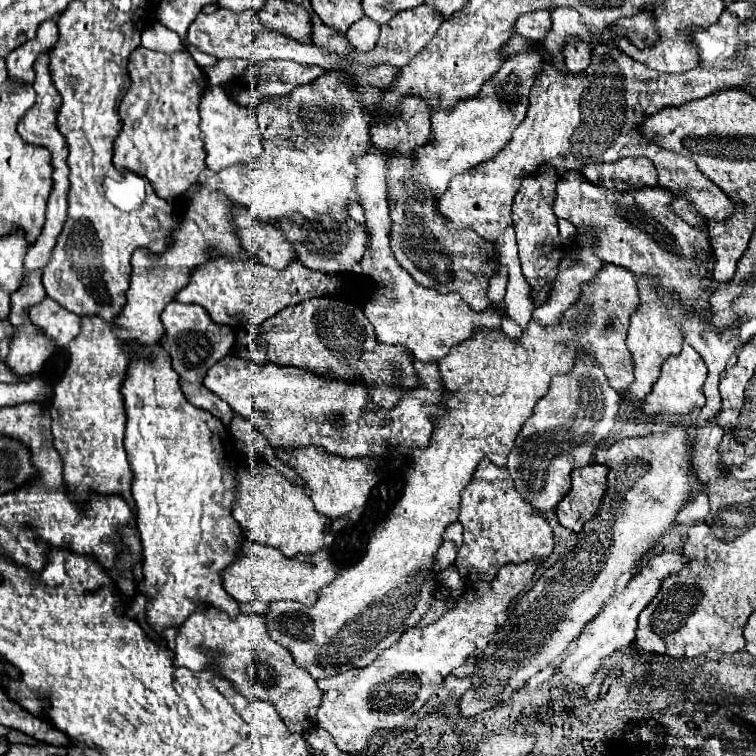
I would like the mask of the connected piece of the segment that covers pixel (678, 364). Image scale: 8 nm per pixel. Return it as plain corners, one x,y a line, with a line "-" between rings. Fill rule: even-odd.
683,344
683,350
675,356
669,356
661,368
661,376
657,378
653,392
645,398
645,402
641,404
641,410
645,414
657,416
663,412
669,414
689,414
693,408
701,408
705,404
705,396
703,396
703,382
707,376
707,366
703,362
703,358
689,346

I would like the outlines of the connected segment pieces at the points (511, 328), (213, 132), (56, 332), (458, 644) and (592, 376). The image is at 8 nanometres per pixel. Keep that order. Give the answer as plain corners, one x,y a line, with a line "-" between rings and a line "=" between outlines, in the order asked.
503,312
503,318
501,318
501,324
503,324
503,332
511,338
511,340
519,340
521,338
521,330
519,330
519,326
=
209,86
205,90
205,94
201,98
201,106
199,106
199,116
201,116
199,130
201,130
203,148
207,154
205,162
207,162
209,170
233,166
237,162
251,160
263,152
263,144
261,144
261,140
257,140
257,138
261,138
261,134
257,128
255,112
229,102
229,98
225,96
221,86
=
45,298
39,306
33,306
29,316
53,340
57,348
67,348
67,344
81,332
79,316
65,310
51,298
=
535,562
513,564
501,568
497,578
489,584
485,580
469,584
455,608
429,626
405,630
399,642
377,656
373,664
351,668
331,678
319,678
317,686
323,698
317,710
317,724
335,738
339,750
351,754
363,750
363,738
371,738
379,730
403,728
443,684
443,678
473,656
477,648
475,640
493,634
503,624
501,618
505,618
513,600
531,582
537,568
=
581,352
569,372
551,378
549,392
535,404
507,462
517,492
537,510
539,516
547,518
547,514
553,512
569,492
571,470
591,462
597,444
613,430
619,404
621,396
609,386
605,372
587,352

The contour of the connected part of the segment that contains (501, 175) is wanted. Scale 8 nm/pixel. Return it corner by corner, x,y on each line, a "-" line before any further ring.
597,46
597,50
593,50
593,64
585,74
561,72
549,64
541,70
531,88
527,118
513,132
511,142
505,144
495,158
455,176
445,194
437,200
439,212
449,228
461,230
469,226
485,240
495,242
505,228
511,226
511,202
521,186
521,178
535,174
541,164
551,164
561,174
565,170
581,170
585,164
615,162
625,156
647,156
659,172
659,186
689,198
695,210
705,218
725,220
737,206
733,206
723,190
693,168
691,160
655,142
647,142
637,126
645,116
663,108
683,106
691,100
707,98
717,90
741,88
745,82
749,82
749,66
733,70
699,66
685,74
661,74
635,62
621,50
607,46

